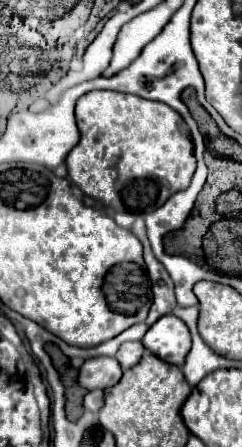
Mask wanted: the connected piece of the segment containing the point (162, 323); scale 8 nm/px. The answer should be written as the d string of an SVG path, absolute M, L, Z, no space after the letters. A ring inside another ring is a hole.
M163 315L149 327L143 337L143 345L163 361L181 367L191 349L191 335L187 325L179 317Z

